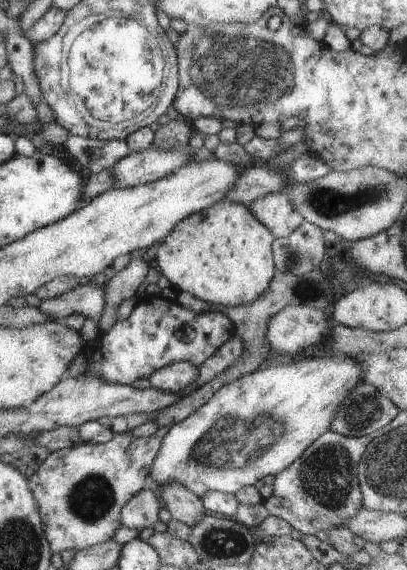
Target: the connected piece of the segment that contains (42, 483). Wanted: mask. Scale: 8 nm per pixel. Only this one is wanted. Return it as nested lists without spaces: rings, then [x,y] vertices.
[[[126,431],[123,433],[116,433],[113,437],[108,440],[108,442],[103,443],[87,443],[82,442],[82,444],[76,444],[76,446],[72,446],[65,449],[58,449],[56,451],[51,452],[44,458],[44,461],[34,474],[32,474],[28,481],[28,488],[30,488],[30,492],[32,492],[32,498],[34,502],[36,502],[36,510],[38,510],[38,514],[40,514],[40,518],[42,518],[42,524],[45,526],[44,530],[44,538],[46,538],[46,542],[48,542],[48,548],[50,548],[50,552],[60,552],[62,550],[66,550],[66,548],[70,548],[70,550],[82,550],[90,545],[95,545],[101,542],[104,542],[108,539],[111,539],[114,536],[114,531],[121,525],[120,524],[120,509],[124,506],[124,503],[138,490],[142,489],[144,486],[144,478],[146,474],[149,474],[149,469],[151,468],[152,460],[154,460],[154,456],[156,456],[156,451],[160,448],[160,440],[156,438],[156,436],[150,435],[149,437],[142,436],[140,438],[134,438],[134,436],[130,436]]]

